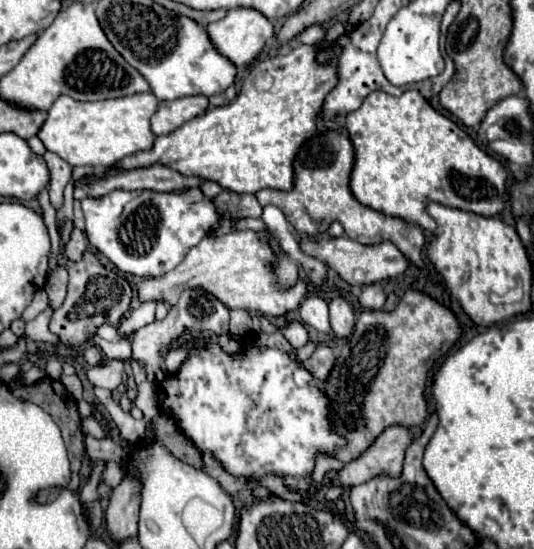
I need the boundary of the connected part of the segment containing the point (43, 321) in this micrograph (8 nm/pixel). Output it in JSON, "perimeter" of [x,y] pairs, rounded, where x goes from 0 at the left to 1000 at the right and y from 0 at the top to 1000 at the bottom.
{"perimeter":[[[90,557],[79,572],[71,572],[64,579],[64,590],[49,590],[49,612],[56,619],[79,619],[79,623],[101,623],[109,627],[109,616],[90,601],[90,587],[94,587],[94,576],[97,576],[97,561]]]}

